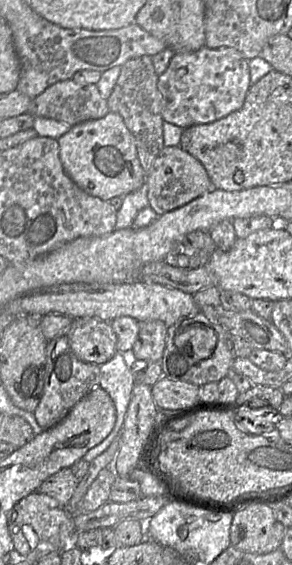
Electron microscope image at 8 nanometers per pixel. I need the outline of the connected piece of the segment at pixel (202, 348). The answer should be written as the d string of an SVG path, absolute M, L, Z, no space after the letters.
M190 324L179 328L175 343L180 349L184 349L192 359L205 360L212 355L215 349L216 336L211 328L206 331Z

